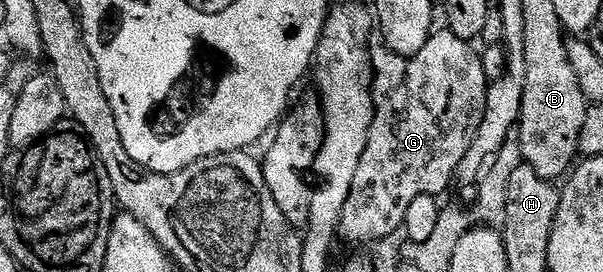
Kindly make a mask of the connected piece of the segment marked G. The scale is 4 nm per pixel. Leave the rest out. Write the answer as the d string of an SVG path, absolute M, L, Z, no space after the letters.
M435 31L424 50L412 57L391 52L385 46L375 47L370 53L370 65L374 68L374 117L364 158L356 166L356 178L352 178L352 190L338 223L343 241L366 244L373 236L382 240L405 225L408 206L416 198L441 197L441 192L455 183L460 162L468 154L476 130L480 130L488 87L481 55L474 53L467 41L456 38L456 34L441 31Z

